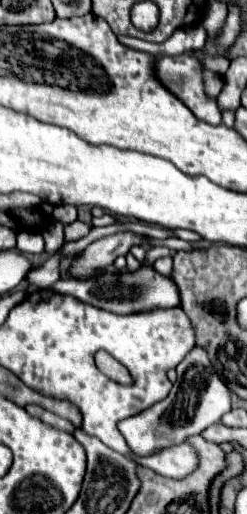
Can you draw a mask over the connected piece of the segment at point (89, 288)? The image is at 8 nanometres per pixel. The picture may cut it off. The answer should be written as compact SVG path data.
M144 265L140 271L134 271L134 273L120 273L120 275L104 273L100 277L94 277L92 281L56 281L48 289L54 293L76 297L84 303L90 303L90 305L96 305L100 309L120 313L120 315L138 313L138 311L154 309L154 307L176 307L180 303L178 287L174 285L174 281L168 277L162 277L150 265Z

